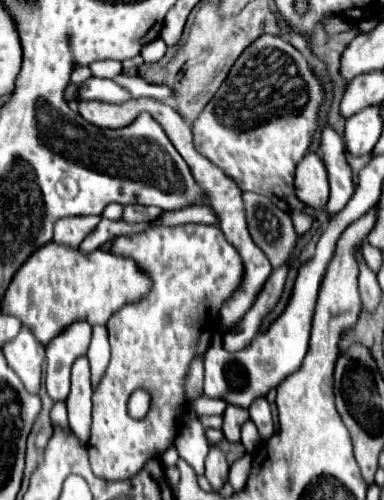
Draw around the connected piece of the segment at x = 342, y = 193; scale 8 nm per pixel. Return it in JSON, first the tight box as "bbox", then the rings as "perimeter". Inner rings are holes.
{"bbox":[318,123,354,215],"perimeter":[[[324,123],[322,127],[318,153],[326,165],[328,181],[330,181],[330,201],[326,205],[326,211],[328,215],[334,215],[348,203],[348,199],[354,193],[354,187],[352,187],[352,171],[346,161],[342,137],[330,123]]]}

